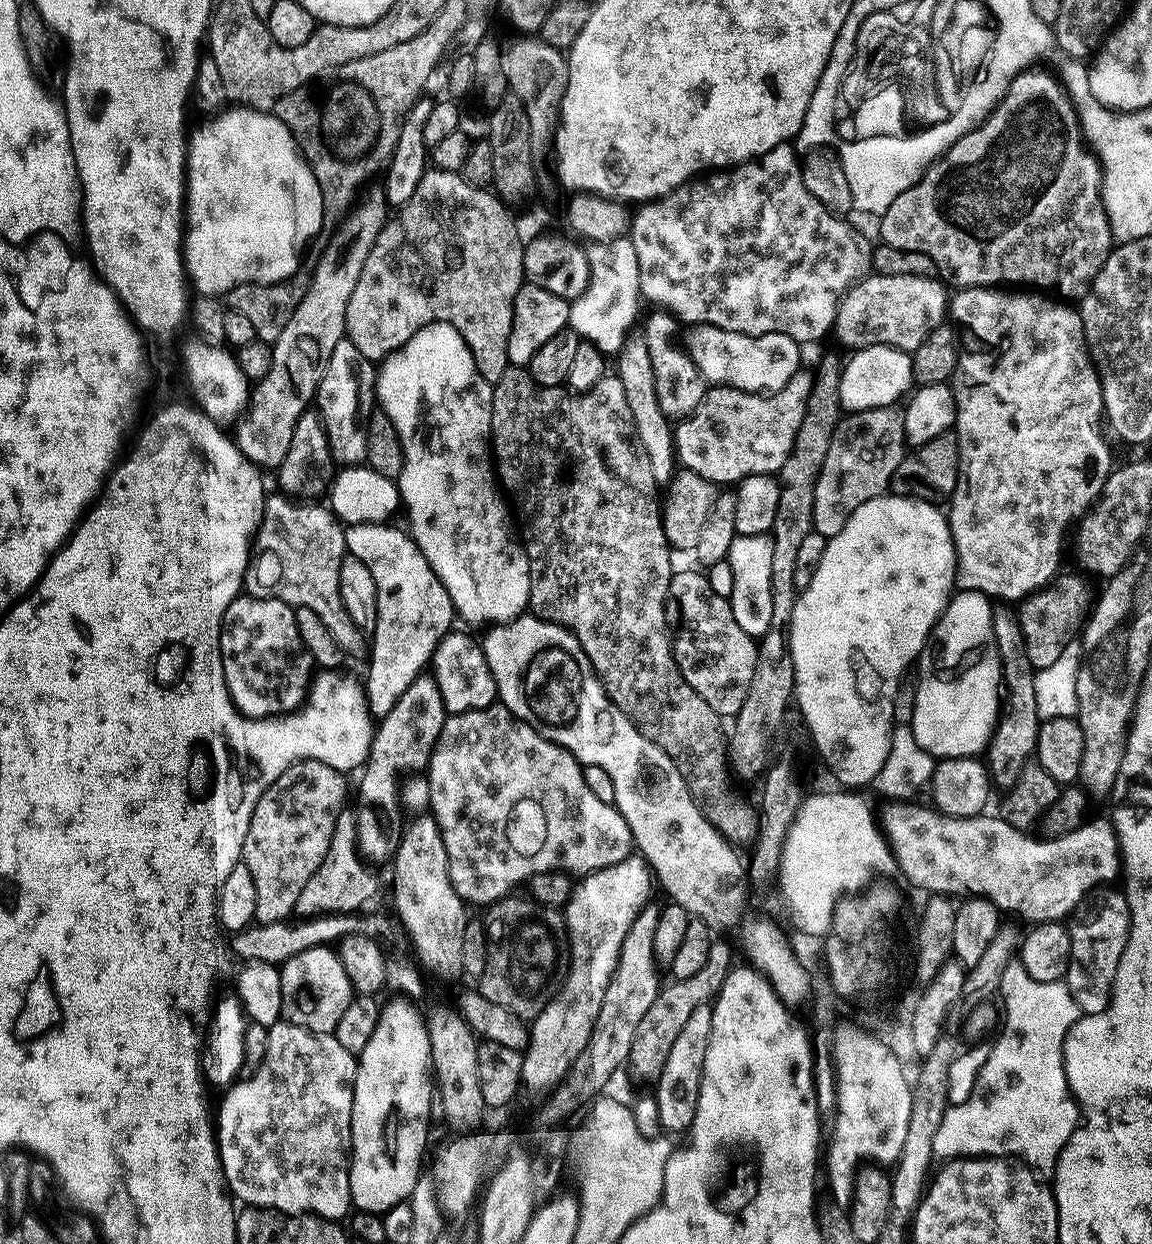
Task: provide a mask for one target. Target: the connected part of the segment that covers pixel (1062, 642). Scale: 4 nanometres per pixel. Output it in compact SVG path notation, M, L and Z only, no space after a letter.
M1057 575L1043 587L1037 588L1031 596L1019 601L1020 625L1026 638L1026 654L1033 669L1050 666L1062 655L1062 650L1066 650L1066 646L1077 639L1089 612L1088 584L1080 576Z

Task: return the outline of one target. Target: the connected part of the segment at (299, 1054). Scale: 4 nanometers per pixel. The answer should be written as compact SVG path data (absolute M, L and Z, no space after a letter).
M287 1022L274 1024L268 1029L266 1052L260 1063L255 1065L253 1072L256 1073L237 1079L223 1093L224 1101L220 1104L220 1120L218 1116L220 1161L224 1167L224 1183L237 1201L244 1200L240 1202L248 1206L271 1208L275 1212L285 1212L288 1215L311 1214L337 1222L343 1221L344 1215L344 1219L349 1215L353 1207L348 1166L352 1154L352 1087L356 1085L356 1062L357 1057L350 1050L345 1050L335 1035L307 1032L302 1026L294 1026Z

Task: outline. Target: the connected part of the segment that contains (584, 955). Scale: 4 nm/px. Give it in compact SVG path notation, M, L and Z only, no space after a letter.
M629 854L624 860L603 868L597 872L587 873L584 880L575 885L572 897L562 909L564 923L568 925L568 950L570 963L566 975L559 985L558 991L549 999L548 1003L535 1020L530 1024L530 1043L523 1053L522 1084L527 1088L551 1089L563 1079L572 1060L582 1054L586 1042L590 1042L590 1034L594 1030L594 1022L598 1018L598 1010L602 1010L602 998L606 998L606 988L616 969L620 958L622 944L630 926L638 918L644 908L649 907L654 889L654 873L649 861L640 854Z

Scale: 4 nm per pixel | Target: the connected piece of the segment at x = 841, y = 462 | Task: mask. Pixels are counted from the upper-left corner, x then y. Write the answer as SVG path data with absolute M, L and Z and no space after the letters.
M886 404L881 408L847 413L834 430L834 438L830 438L830 450L826 450L826 462L822 462L822 474L818 474L818 482L814 486L814 531L826 537L838 534L838 530L846 526L846 518L850 518L850 514L854 514L862 502L885 495L889 491L894 470L898 470L905 455L904 413L899 407Z

